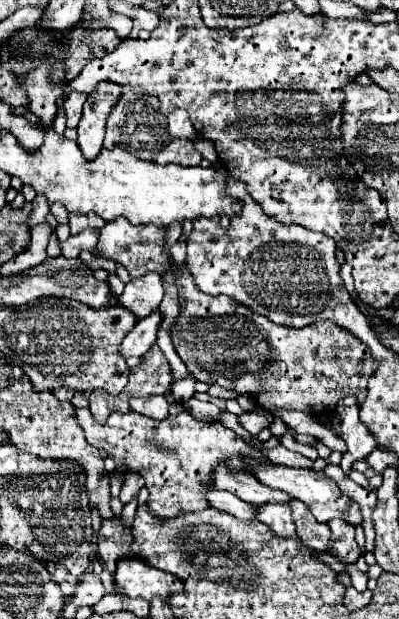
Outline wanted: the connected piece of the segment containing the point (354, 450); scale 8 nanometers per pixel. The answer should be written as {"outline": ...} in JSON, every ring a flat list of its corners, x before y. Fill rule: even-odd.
{"outline":[[353,396,343,398,337,404,335,414,337,414,337,418,341,416,341,426,337,424,337,432,339,432,339,436,347,444,347,452,343,452,341,468,343,468,345,474,349,474,351,472,351,464,355,460,359,460,359,458,367,458,369,452,375,448,375,438,361,424,361,420,359,420,359,406,357,406]]}

